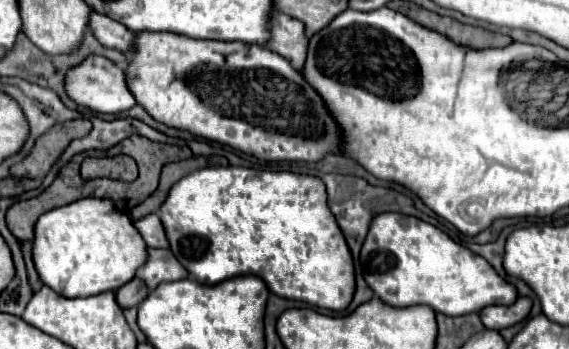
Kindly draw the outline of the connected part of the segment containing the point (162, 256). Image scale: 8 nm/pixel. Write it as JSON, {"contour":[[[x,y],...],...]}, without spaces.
{"contour":[[[148,249],[148,261],[138,269],[136,277],[142,277],[142,281],[146,281],[148,289],[152,291],[160,283],[186,279],[188,271],[178,263],[170,249]]]}

